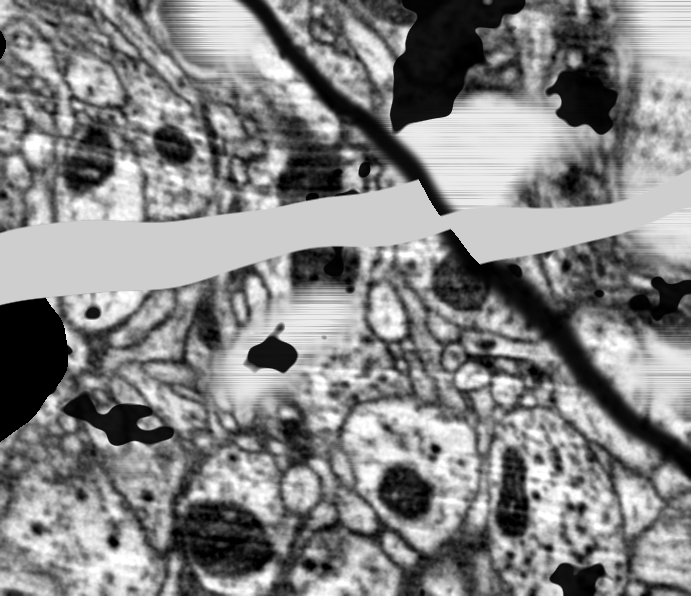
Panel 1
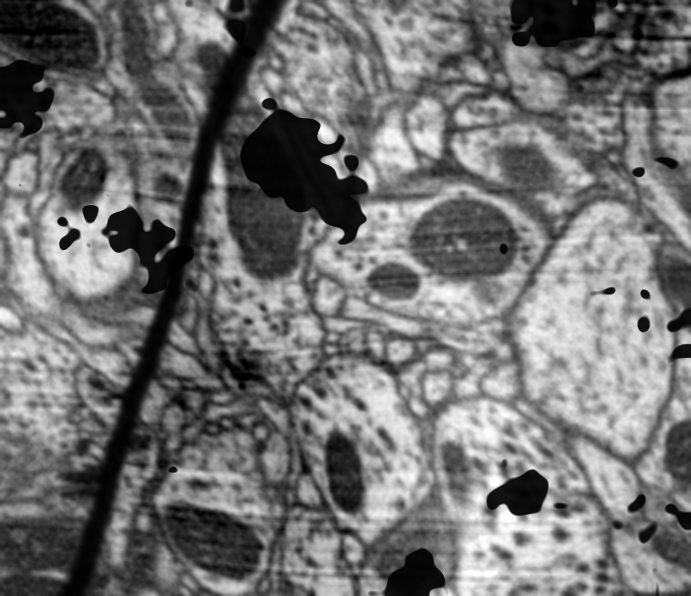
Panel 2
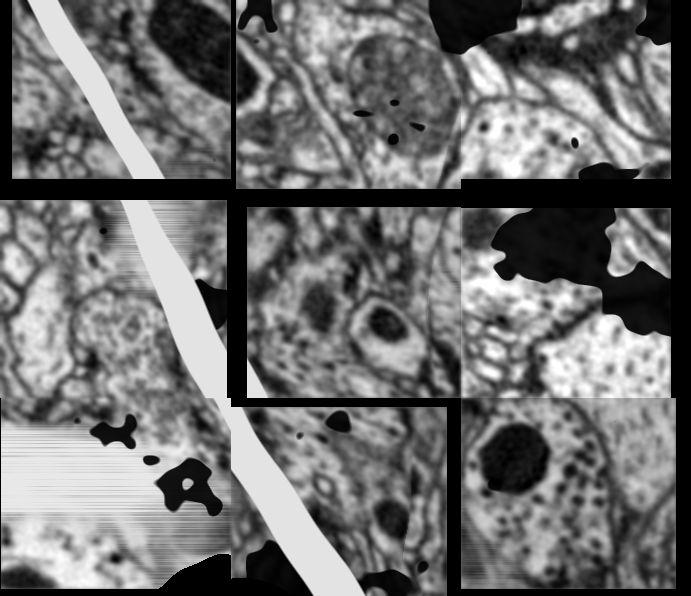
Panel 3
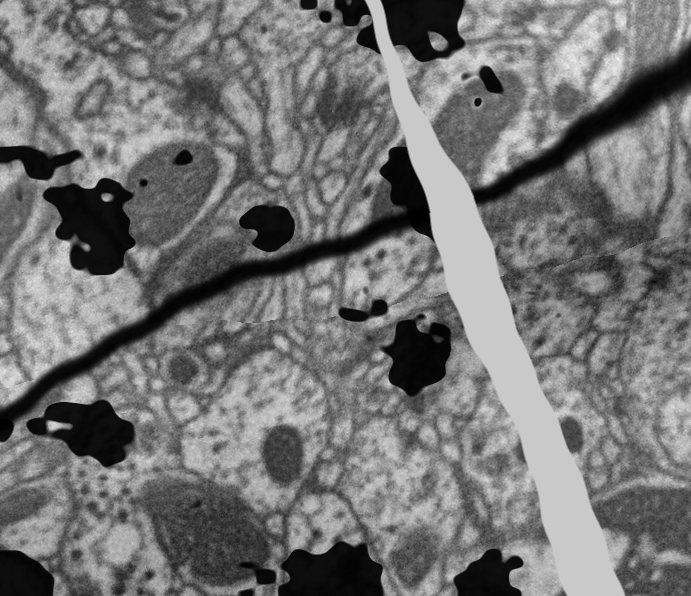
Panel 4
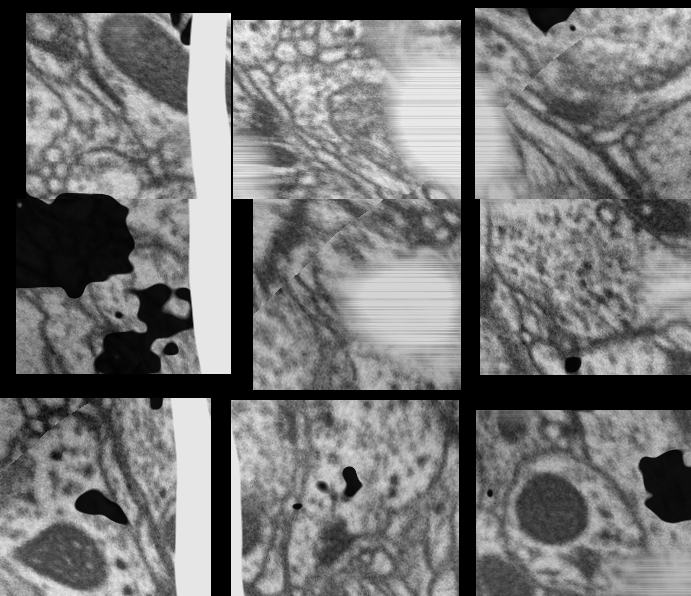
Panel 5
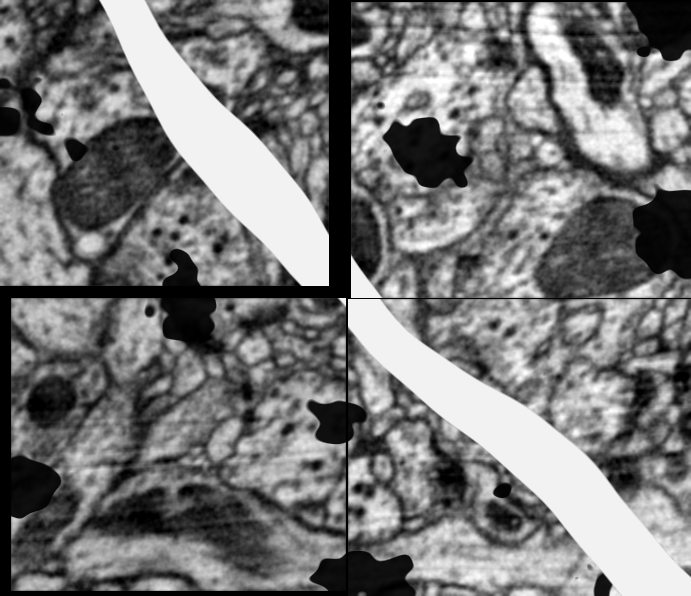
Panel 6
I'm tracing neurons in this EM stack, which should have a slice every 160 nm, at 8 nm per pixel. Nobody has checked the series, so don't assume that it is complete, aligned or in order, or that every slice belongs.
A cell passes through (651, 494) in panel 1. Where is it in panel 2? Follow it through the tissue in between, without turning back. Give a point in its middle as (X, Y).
(616, 483)

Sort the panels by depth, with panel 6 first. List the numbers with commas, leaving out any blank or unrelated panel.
6, 4, 2, 1, 3, 5

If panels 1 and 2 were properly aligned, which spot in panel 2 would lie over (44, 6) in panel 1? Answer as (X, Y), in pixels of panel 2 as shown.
(50, 62)

